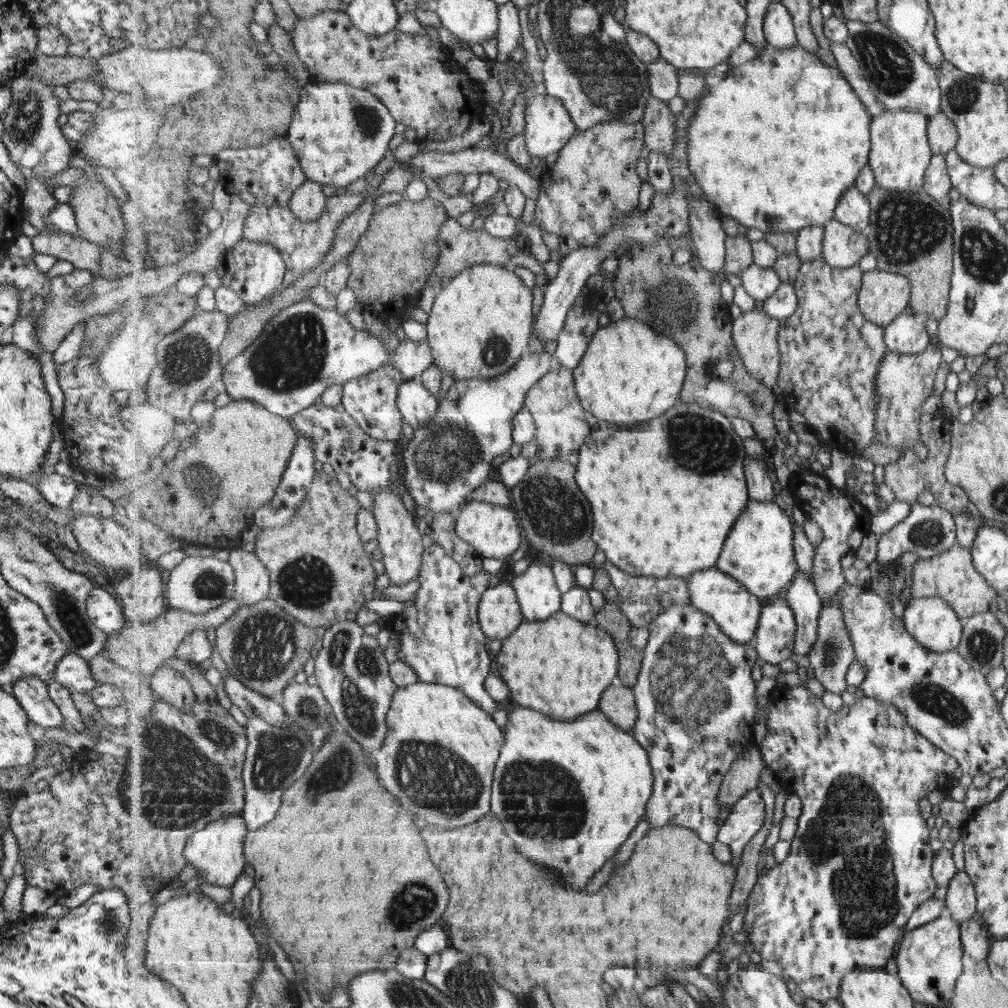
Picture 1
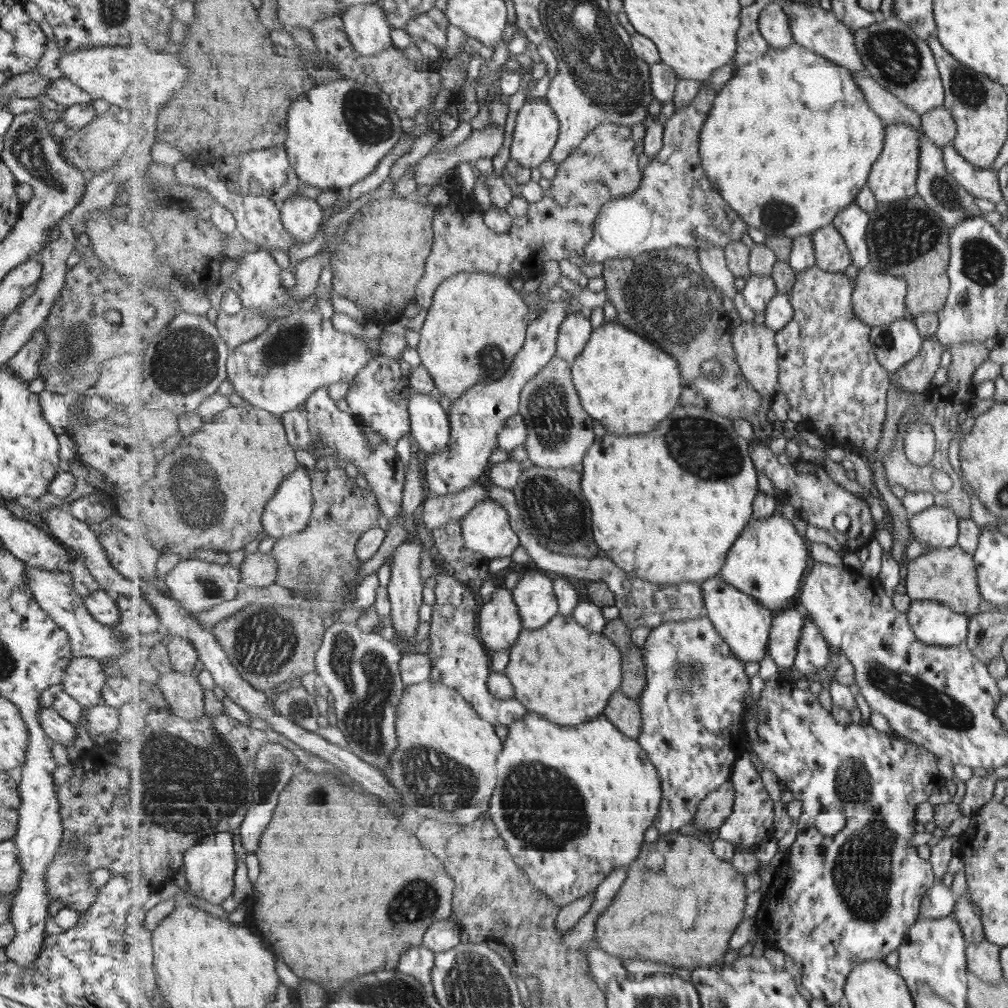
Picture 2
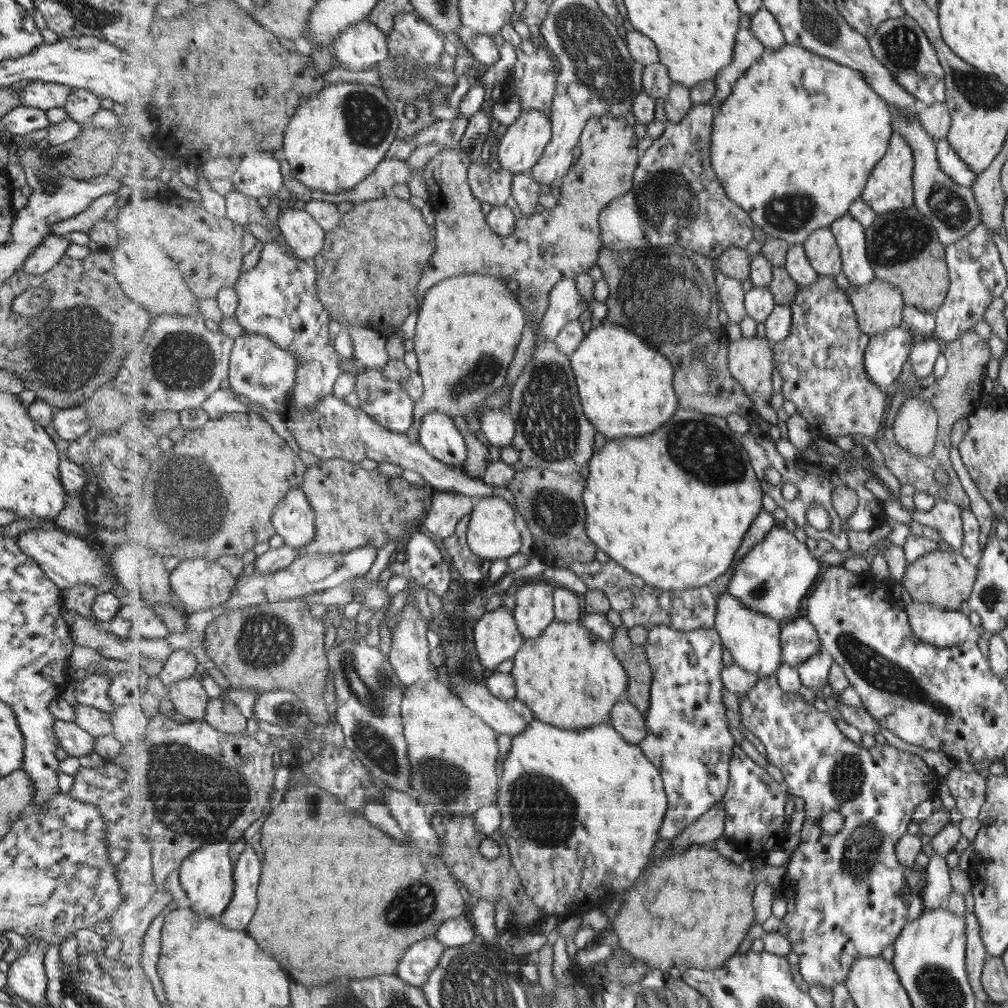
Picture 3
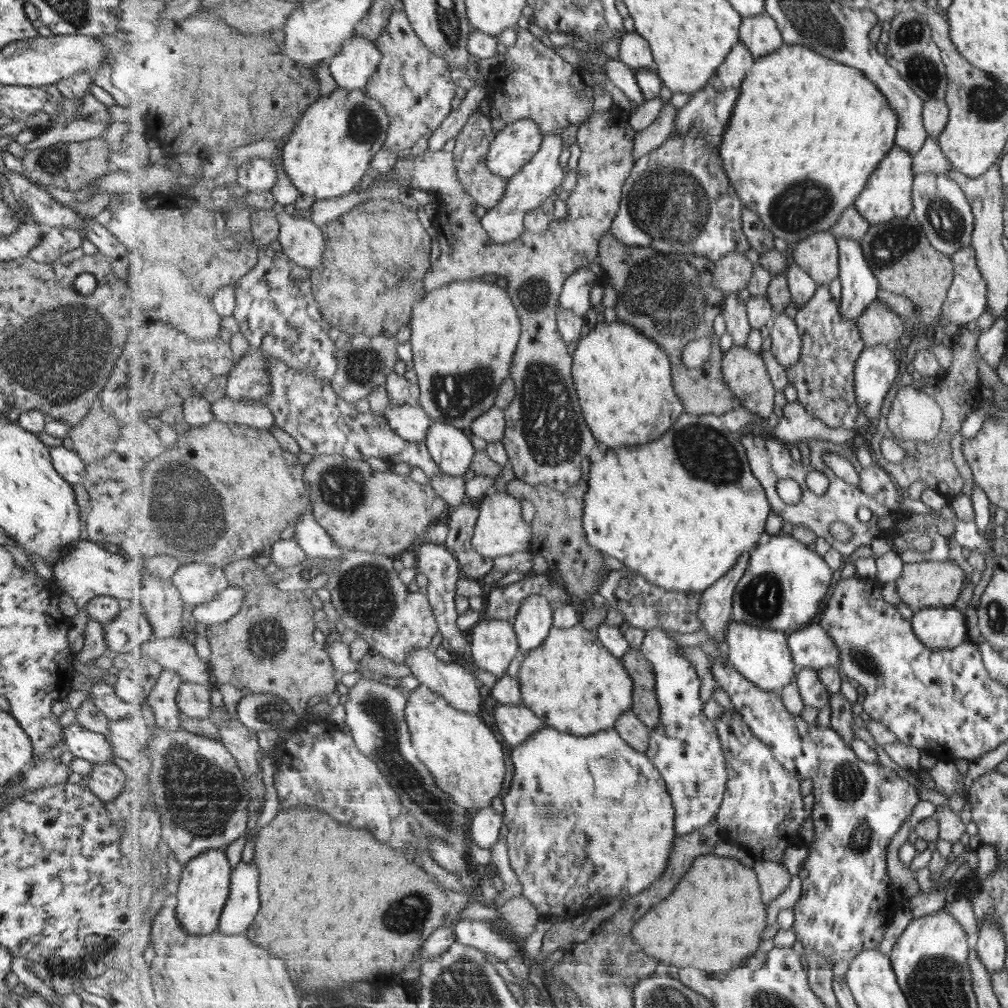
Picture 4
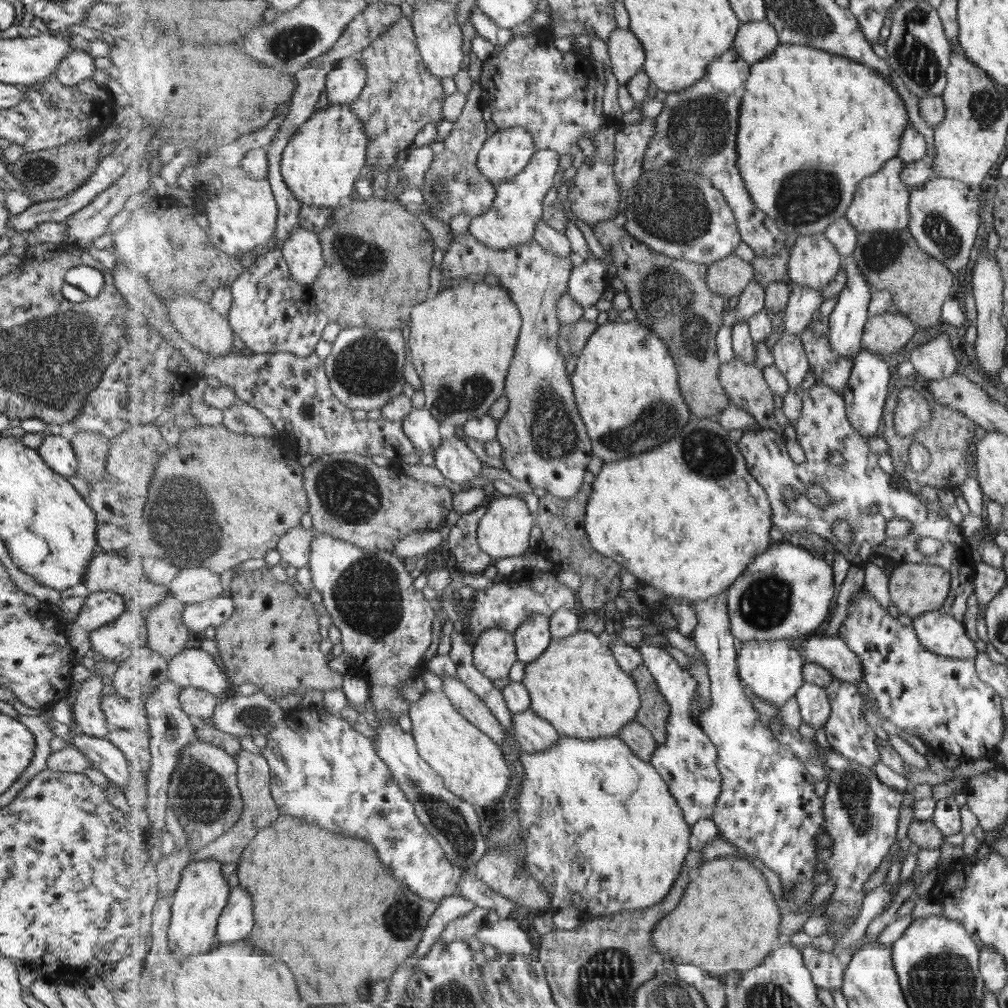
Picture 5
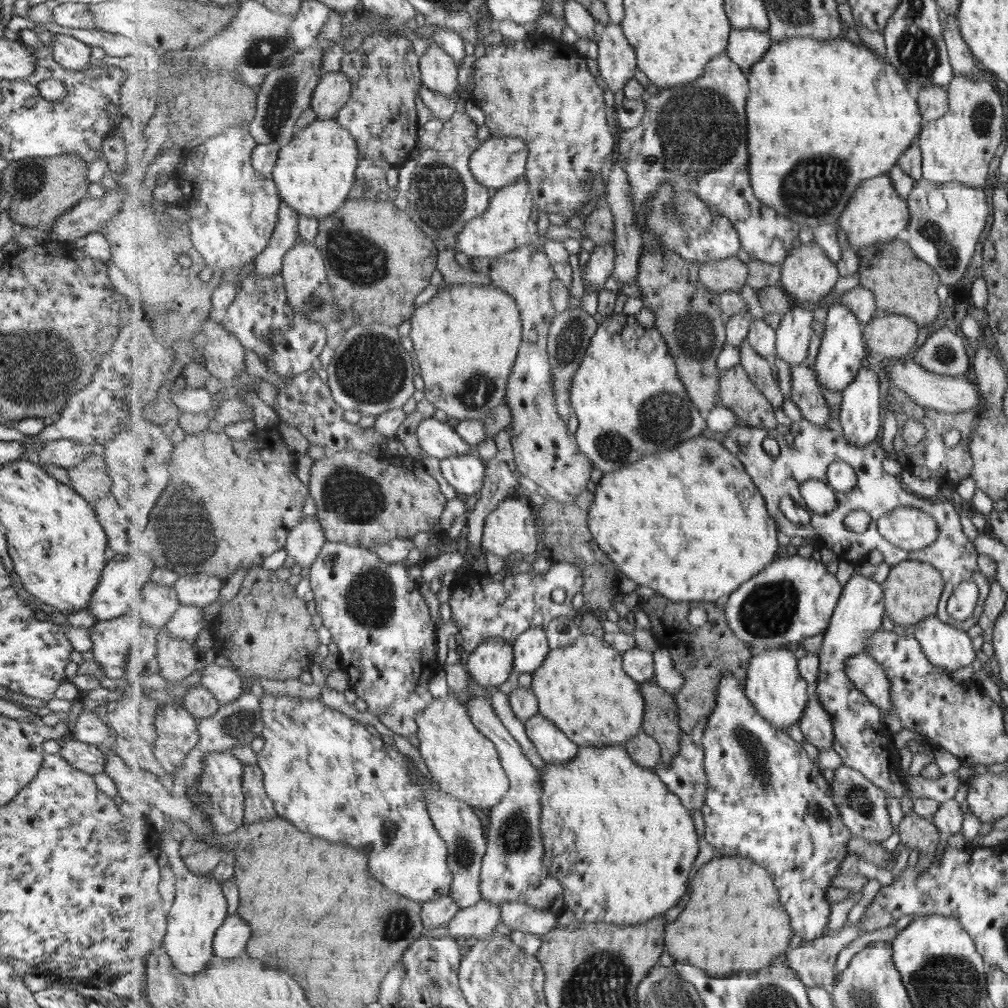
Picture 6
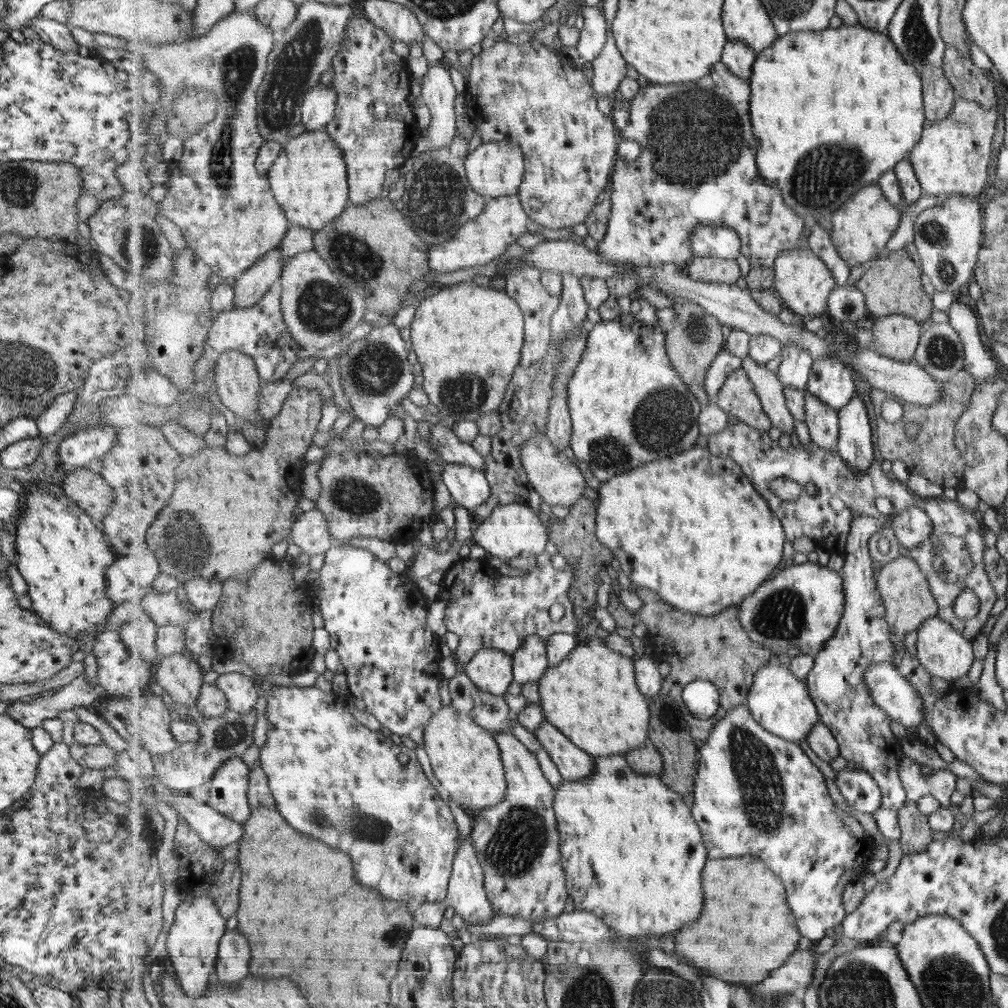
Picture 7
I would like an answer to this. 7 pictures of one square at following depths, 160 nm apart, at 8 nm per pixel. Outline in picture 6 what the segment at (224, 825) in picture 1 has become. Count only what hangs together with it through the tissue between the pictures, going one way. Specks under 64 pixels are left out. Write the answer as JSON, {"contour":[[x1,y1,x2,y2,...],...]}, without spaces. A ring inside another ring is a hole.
{"contour":[[161,823,158,828,159,838,163,838,163,852,171,856,172,869,177,877,176,897,174,904,168,909,168,931,163,944,170,954,174,965,185,976,197,976,209,965,214,953,216,932,223,926,227,914,227,898,221,890,221,882,217,881,209,871,203,874,194,873,186,862,177,854,175,833]]}

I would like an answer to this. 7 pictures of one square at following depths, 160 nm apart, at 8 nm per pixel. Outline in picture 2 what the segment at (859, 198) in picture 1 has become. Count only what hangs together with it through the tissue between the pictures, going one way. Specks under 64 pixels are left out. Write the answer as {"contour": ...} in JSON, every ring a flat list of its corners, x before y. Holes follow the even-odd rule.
{"contour":[[856,202,844,208,833,222,847,241,854,260,853,265,859,270,872,267,866,235,870,222,870,214]]}

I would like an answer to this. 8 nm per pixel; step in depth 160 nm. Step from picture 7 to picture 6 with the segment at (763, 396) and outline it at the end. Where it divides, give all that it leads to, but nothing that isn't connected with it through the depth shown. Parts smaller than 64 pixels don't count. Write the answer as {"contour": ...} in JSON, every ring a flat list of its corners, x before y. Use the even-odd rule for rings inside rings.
{"contour":[[748,339,741,343,740,362,754,380,754,383,771,401,771,404,774,404,775,408,783,410,785,396,779,381,773,379,773,372,771,372,772,362,768,358,761,356]]}

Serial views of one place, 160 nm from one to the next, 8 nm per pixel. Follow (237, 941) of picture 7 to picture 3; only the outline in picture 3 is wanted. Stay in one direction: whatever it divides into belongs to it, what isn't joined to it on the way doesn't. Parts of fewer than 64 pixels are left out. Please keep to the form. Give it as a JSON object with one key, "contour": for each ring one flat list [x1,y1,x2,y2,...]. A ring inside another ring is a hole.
{"contour":[[246,846,245,850,240,854,238,860,235,862,234,867,234,879,235,879,235,892,234,899,231,904,223,912,221,922,230,929,236,931,245,931,249,922,252,922,255,912,257,912,257,886,259,886,259,880,261,880,261,860,255,852,255,848]]}

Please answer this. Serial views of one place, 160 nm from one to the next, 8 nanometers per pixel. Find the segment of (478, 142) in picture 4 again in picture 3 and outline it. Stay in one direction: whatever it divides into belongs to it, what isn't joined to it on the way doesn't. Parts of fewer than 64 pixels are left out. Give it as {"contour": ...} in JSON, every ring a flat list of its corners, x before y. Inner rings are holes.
{"contour":[[479,158,471,163,468,181,476,197,496,208,512,203,514,175,511,172,495,171]]}

